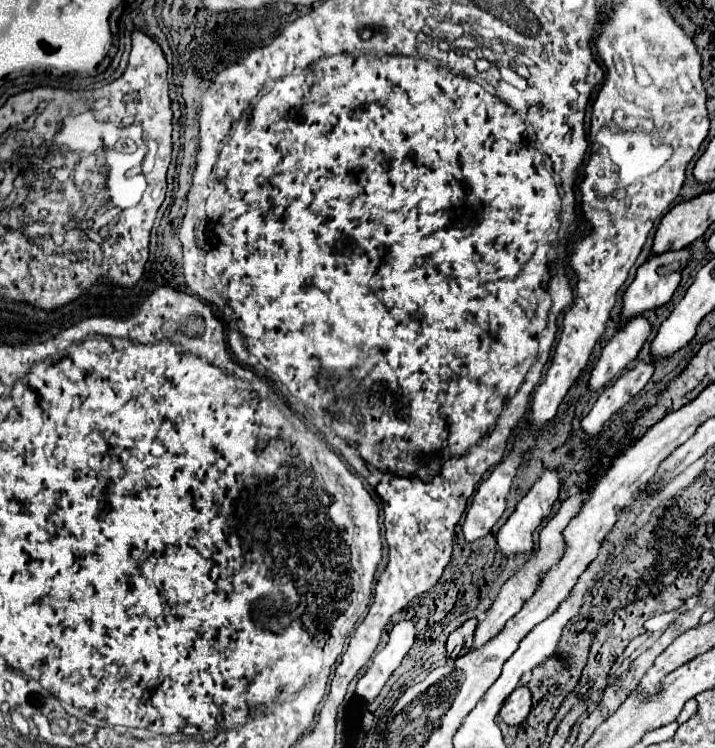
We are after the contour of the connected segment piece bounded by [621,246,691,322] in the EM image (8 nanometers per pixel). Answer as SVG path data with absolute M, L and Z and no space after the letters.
M687 246L683 250L669 250L669 252L663 252L663 254L655 254L643 266L639 266L633 284L627 288L627 292L623 296L623 312L621 312L623 322L669 302L669 298L673 296L675 288L681 282L681 272L687 266L689 258L691 258L691 248Z

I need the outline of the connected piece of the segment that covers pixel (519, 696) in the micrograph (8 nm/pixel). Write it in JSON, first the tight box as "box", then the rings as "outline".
{"box":[499,686,531,726],"outline":[[[519,686],[505,700],[505,704],[499,712],[499,718],[509,726],[517,726],[529,716],[529,712],[531,712],[531,692],[527,686]]]}

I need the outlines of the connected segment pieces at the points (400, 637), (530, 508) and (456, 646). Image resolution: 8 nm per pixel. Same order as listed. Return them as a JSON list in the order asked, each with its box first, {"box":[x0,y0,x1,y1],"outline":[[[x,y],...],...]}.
[{"box":[357,620,415,702],"outline":[[[401,620],[391,628],[387,644],[373,656],[369,668],[357,682],[357,694],[365,702],[377,698],[389,676],[399,668],[403,656],[409,652],[413,642],[415,642],[415,624],[411,620]]]},{"box":[497,468,559,556],"outline":[[[547,468],[539,476],[539,480],[531,486],[531,490],[519,500],[519,504],[515,506],[509,520],[499,528],[497,546],[503,554],[513,556],[519,552],[531,552],[533,550],[533,530],[543,522],[543,518],[547,518],[551,514],[551,506],[557,500],[557,494],[559,494],[559,472],[555,468]]]},{"box":[445,618,477,658],"outline":[[[471,618],[471,620],[463,622],[457,630],[453,630],[449,634],[449,638],[447,638],[447,644],[445,644],[447,646],[447,654],[451,654],[455,658],[455,656],[463,656],[465,652],[469,652],[471,646],[473,646],[475,628],[477,628],[477,620]]]}]

